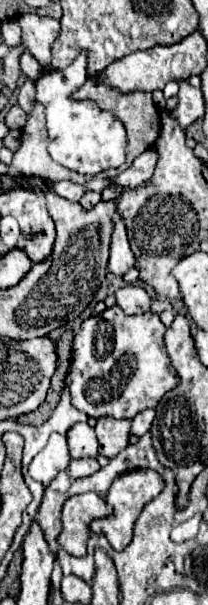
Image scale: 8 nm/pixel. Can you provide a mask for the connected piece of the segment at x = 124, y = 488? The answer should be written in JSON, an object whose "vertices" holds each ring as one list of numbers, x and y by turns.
{"vertices":[[138,469,138,471,130,471,130,473,124,473,124,475,116,477,112,481,110,489,108,489,108,495,106,495,106,503,112,507,112,515,108,515,104,519,94,519,90,523,90,531,98,533,98,535,104,535,116,551,126,549,130,545,130,539,132,539,134,521,138,519,138,515,144,509,144,505,150,503,162,489,164,489,162,477,156,471]]}

